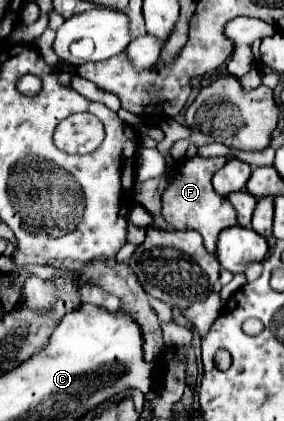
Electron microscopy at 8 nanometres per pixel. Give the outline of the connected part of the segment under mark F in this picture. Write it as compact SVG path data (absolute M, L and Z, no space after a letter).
M198 155L178 163L178 167L172 171L170 185L162 197L162 215L164 215L166 223L178 231L184 231L184 229L198 231L204 237L204 247L210 253L216 253L218 233L226 227L236 225L236 209L232 207L232 203L228 203L226 197L218 195L212 187L212 175L218 169L222 169L224 163L226 163L226 157L206 159L206 157L198 157Z

